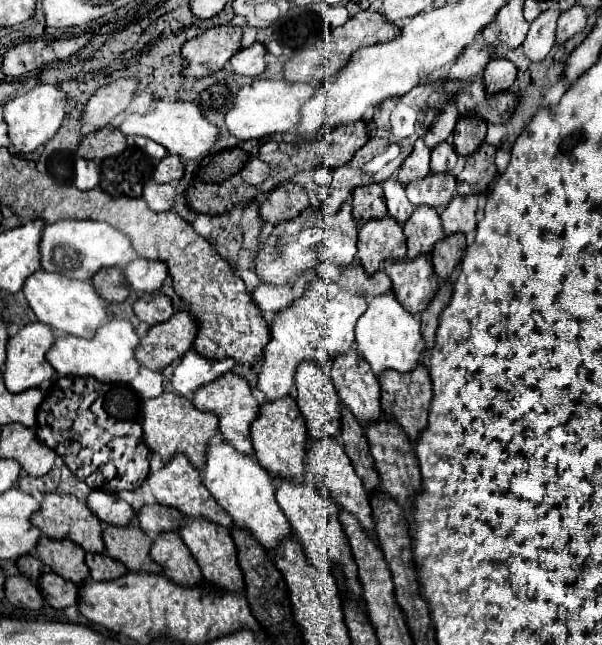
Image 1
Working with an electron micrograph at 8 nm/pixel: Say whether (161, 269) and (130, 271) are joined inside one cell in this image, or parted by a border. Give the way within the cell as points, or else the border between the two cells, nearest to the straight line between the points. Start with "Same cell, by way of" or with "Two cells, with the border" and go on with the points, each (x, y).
Same cell, by way of (143, 283)

